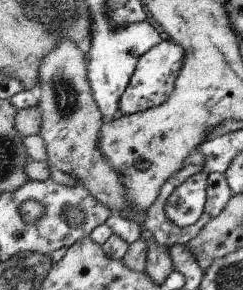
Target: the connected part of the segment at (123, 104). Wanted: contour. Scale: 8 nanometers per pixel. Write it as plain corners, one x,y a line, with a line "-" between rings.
160,41
138,59
136,70
130,78
126,90
118,102
119,114
129,115
150,110
152,106
162,106
174,94
174,84
178,72
184,64
184,48
174,41

